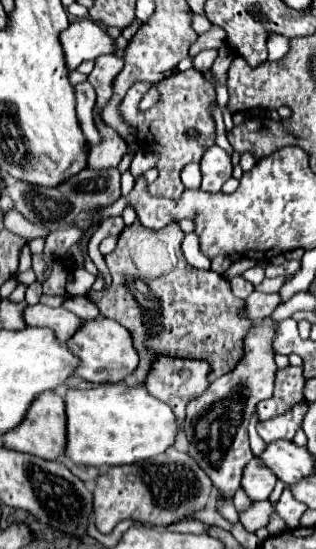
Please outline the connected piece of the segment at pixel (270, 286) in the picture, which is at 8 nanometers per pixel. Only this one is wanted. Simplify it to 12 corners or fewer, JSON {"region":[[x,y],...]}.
{"region":[[285,276],[265,278],[255,290],[279,292],[285,284]]}

